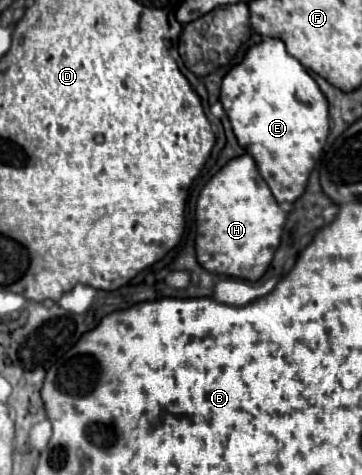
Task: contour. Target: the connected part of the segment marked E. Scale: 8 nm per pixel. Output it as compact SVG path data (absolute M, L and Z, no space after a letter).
M264 38L260 44L250 46L236 66L222 78L220 102L232 124L238 144L254 158L260 176L266 180L276 202L294 202L306 188L310 170L314 168L326 138L328 138L328 100L318 88L316 80L306 68L286 52L286 44L278 38Z

